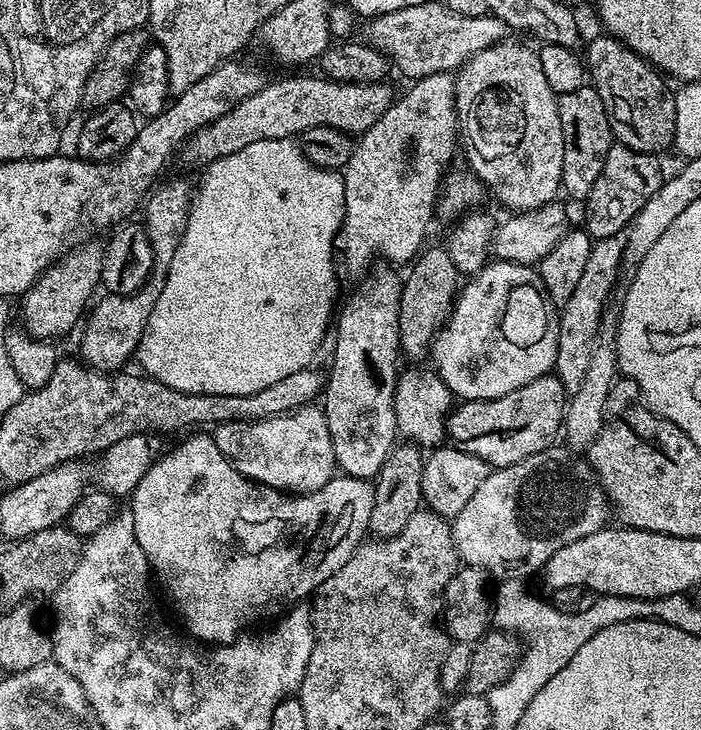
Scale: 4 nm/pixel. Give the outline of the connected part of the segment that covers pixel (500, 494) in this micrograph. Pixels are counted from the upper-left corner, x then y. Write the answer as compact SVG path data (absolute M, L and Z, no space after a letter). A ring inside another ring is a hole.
M550 446L522 462L489 471L486 482L474 490L474 498L462 506L451 526L456 553L467 567L483 568L497 581L528 578L531 572L539 573L562 546L570 546L570 542L578 542L578 538L586 538L586 534L594 534L609 523L608 497L591 464L567 447L556 447Z

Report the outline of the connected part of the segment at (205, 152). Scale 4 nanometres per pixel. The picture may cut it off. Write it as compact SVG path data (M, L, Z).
M315 75L288 76L273 84L272 81L265 83L262 90L250 94L250 98L234 106L234 110L189 136L183 149L185 162L200 170L226 154L238 154L238 150L250 146L250 142L290 140L299 137L299 132L307 134L314 127L334 127L345 133L359 134L374 126L394 99L394 93L384 82L340 84L323 75Z

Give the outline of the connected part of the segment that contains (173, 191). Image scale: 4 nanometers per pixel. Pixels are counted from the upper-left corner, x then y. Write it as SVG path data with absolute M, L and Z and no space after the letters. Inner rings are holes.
M168 180L162 184L147 197L142 208L142 223L150 238L150 250L154 254L152 275L137 292L129 296L101 295L101 300L97 299L91 305L83 321L84 333L80 336L80 352L84 355L82 360L87 367L97 372L119 373L123 369L120 367L135 352L137 355L144 338L144 327L146 322L150 322L150 314L154 314L154 302L158 302L158 294L162 294L162 286L166 286L170 262L174 262L174 254L184 237L188 211L191 210L194 199L193 185L188 185L184 180Z

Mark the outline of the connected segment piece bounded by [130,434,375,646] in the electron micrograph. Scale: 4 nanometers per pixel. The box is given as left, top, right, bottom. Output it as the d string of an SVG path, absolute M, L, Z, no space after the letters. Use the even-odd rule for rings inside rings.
M206 434L206 436L192 436L189 440L182 441L173 452L166 453L161 460L159 457L153 463L152 468L146 472L142 482L138 482L138 486L131 494L130 511L134 518L134 534L138 538L138 546L142 546L155 579L157 576L164 583L164 588L169 592L168 596L172 599L177 614L184 619L183 627L187 635L205 644L215 646L231 644L237 636L251 629L248 628L251 624L256 624L259 620L266 619L267 616L279 617L289 608L307 601L315 593L316 588L322 586L326 578L330 578L330 574L342 570L342 566L346 566L346 562L354 554L356 547L363 544L369 535L368 523L374 502L375 490L372 480L359 480L343 474L333 475L332 480L326 482L326 486L304 495L285 494L278 489L268 488L264 484L248 480L223 456L213 437Z

